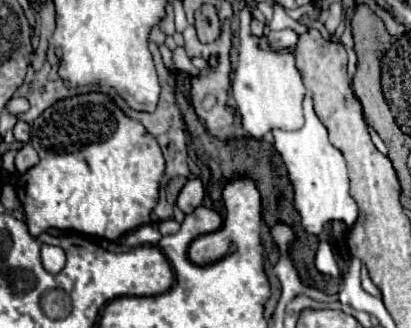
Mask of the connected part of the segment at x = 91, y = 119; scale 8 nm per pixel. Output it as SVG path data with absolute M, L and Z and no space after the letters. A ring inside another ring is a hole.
M93 92L93 94L73 96L73 98L67 98L67 100L57 102L55 106L47 108L47 110L35 120L35 124L31 126L31 140L29 140L29 144L39 152L39 164L19 176L17 196L19 196L21 206L23 206L23 210L25 210L25 222L27 222L29 232L31 232L33 237L38 237L41 232L46 232L49 228L59 228L59 230L79 230L79 232L83 232L83 234L99 236L99 238L105 238L105 240L117 240L117 238L123 236L125 232L131 232L131 230L139 228L141 224L147 224L147 222L149 222L151 210L155 208L155 204L157 204L157 200L159 200L159 184L161 184L161 176L163 176L163 172L165 172L165 158L163 158L161 148L159 148L159 144L155 142L155 138L153 138L137 120L127 118L127 116L111 102L111 98Z

